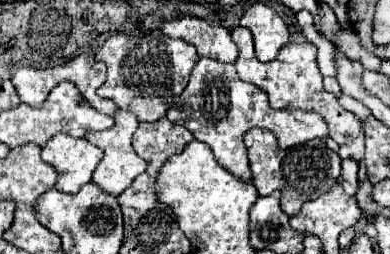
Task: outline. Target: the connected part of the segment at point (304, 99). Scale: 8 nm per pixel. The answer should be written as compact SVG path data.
M235 27L231 31L231 37L233 37L235 45L239 47L239 57L235 61L239 77L247 83L253 83L253 85L261 87L269 95L269 103L271 103L273 109L294 111L288 113L297 113L295 109L319 113L329 125L331 139L337 141L339 145L351 143L361 133L361 123L357 121L357 117L351 111L345 111L339 105L339 99L333 93L327 93L323 89L323 83L321 83L323 77L321 77L319 67L317 67L317 49L315 49L315 45L311 45L311 43L291 45L289 43L289 45L283 47L283 51L279 51L279 55L271 63L261 63L253 53L253 37L251 37L249 29Z

